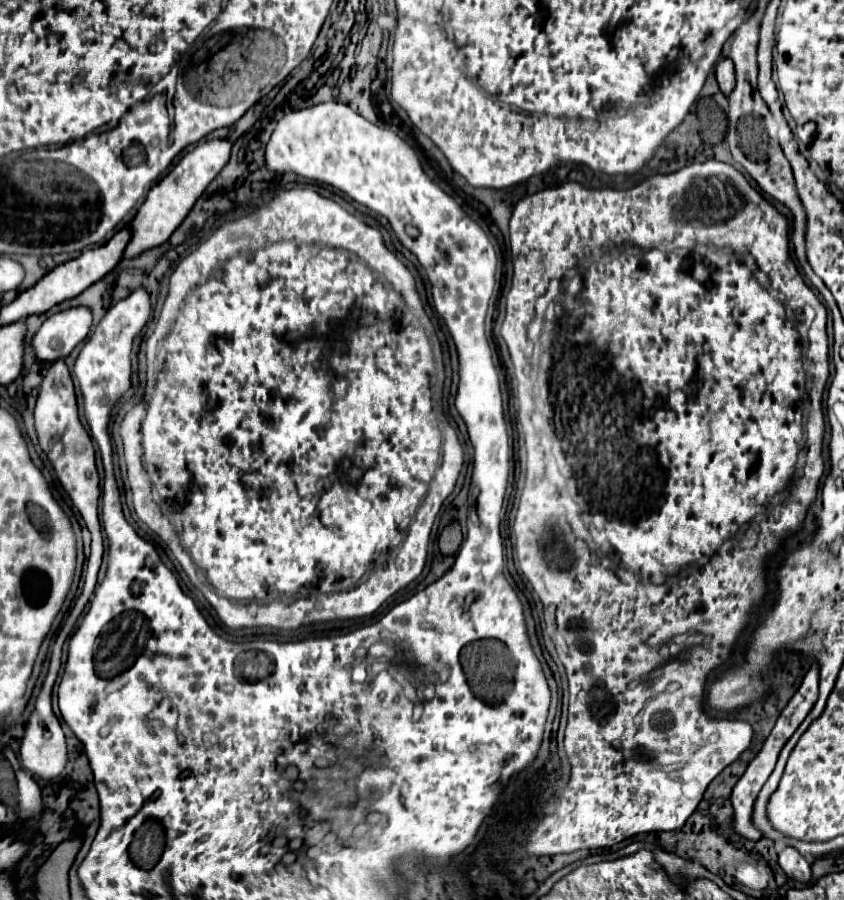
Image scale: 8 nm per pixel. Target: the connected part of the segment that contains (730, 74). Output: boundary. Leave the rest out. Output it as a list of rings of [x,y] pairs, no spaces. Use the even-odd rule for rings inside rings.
[[[722,58],[718,62],[718,66],[716,66],[716,80],[718,80],[720,90],[728,96],[732,92],[732,88],[734,88],[734,80],[736,80],[734,64],[730,62],[730,58]]]

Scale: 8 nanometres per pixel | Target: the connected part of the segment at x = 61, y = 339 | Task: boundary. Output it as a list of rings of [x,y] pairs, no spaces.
[[[68,308],[50,316],[32,338],[34,356],[40,362],[66,358],[90,332],[92,314],[88,308]]]

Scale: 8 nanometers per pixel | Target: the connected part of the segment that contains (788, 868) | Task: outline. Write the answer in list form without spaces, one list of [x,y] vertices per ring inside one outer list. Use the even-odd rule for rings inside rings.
[[[784,848],[778,854],[778,864],[782,866],[782,870],[800,882],[808,882],[810,880],[810,864],[806,862],[806,858],[802,854],[796,854],[794,848]]]

